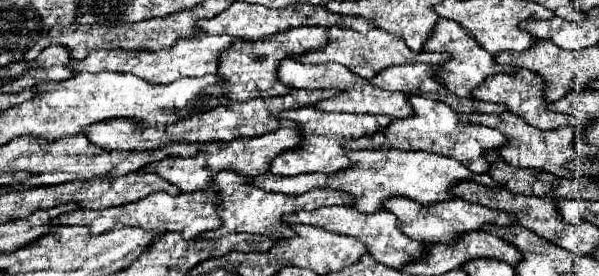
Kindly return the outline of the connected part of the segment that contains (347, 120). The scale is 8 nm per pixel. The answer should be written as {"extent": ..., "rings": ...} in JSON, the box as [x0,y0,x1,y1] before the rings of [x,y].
{"extent":[269,108,393,176],"rings":[[[297,108],[279,114],[281,120],[295,120],[299,124],[299,134],[303,138],[303,148],[295,148],[293,152],[283,152],[283,156],[275,156],[271,160],[269,172],[275,176],[297,176],[305,172],[323,172],[333,174],[343,168],[349,168],[351,162],[345,156],[343,142],[349,138],[371,136],[377,130],[385,128],[393,118],[389,116],[369,116],[369,114],[339,114],[339,112],[319,112],[315,108]]]}

